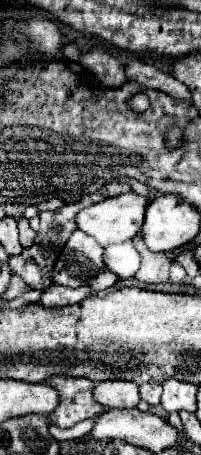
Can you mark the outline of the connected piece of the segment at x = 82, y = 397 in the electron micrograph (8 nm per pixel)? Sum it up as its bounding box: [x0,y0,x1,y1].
[48,378,104,428]

